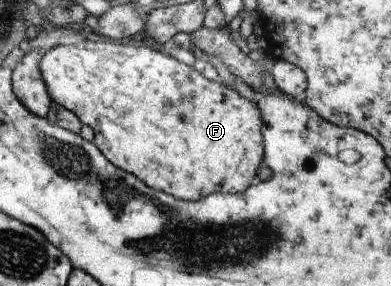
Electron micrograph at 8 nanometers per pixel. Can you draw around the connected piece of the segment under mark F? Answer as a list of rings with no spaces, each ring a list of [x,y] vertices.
[[[83,40],[68,46],[57,46],[52,49],[42,61],[42,74],[50,90],[50,96],[60,107],[70,109],[79,116],[82,123],[90,126],[95,133],[95,143],[105,153],[105,157],[119,165],[119,169],[127,169],[147,183],[149,187],[174,195],[180,200],[199,201],[214,193],[238,194],[245,193],[253,184],[257,183],[257,171],[264,161],[263,112],[259,103],[259,97],[252,99],[239,95],[231,86],[221,81],[213,81],[199,73],[193,66],[186,65],[169,56],[166,51],[153,51],[149,47],[133,47],[121,43],[109,43],[105,41]]]

